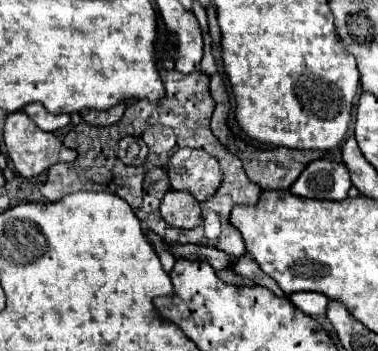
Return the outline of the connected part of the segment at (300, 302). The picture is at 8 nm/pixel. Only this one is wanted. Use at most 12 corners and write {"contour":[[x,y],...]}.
{"contour":[[295,292],[289,300],[307,316],[323,316],[327,298]]}

